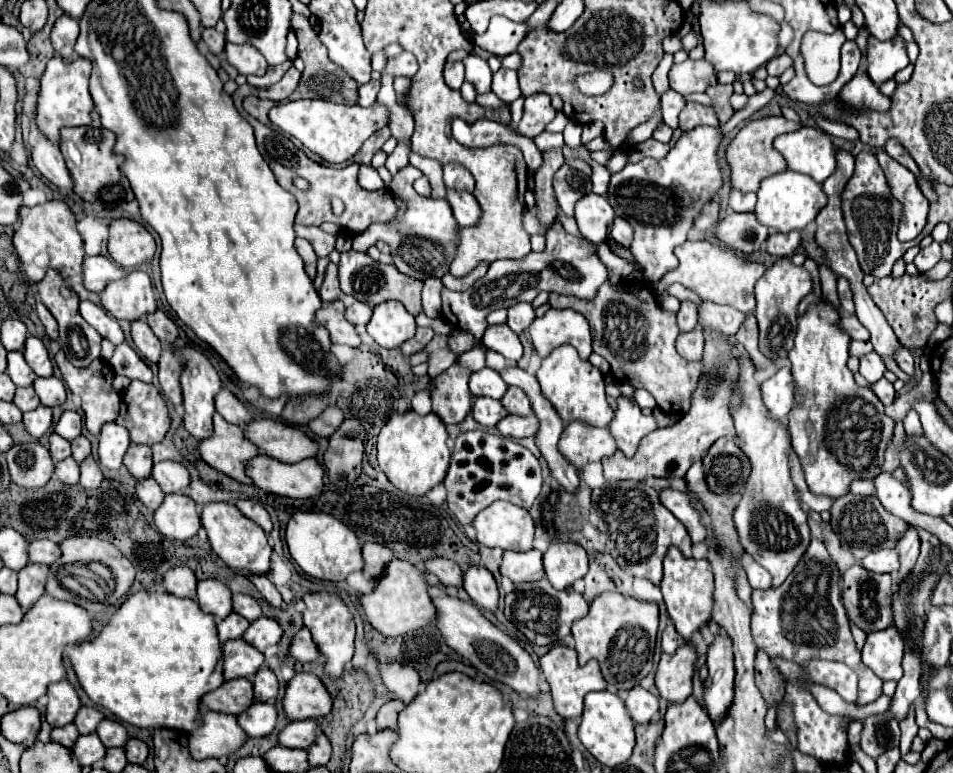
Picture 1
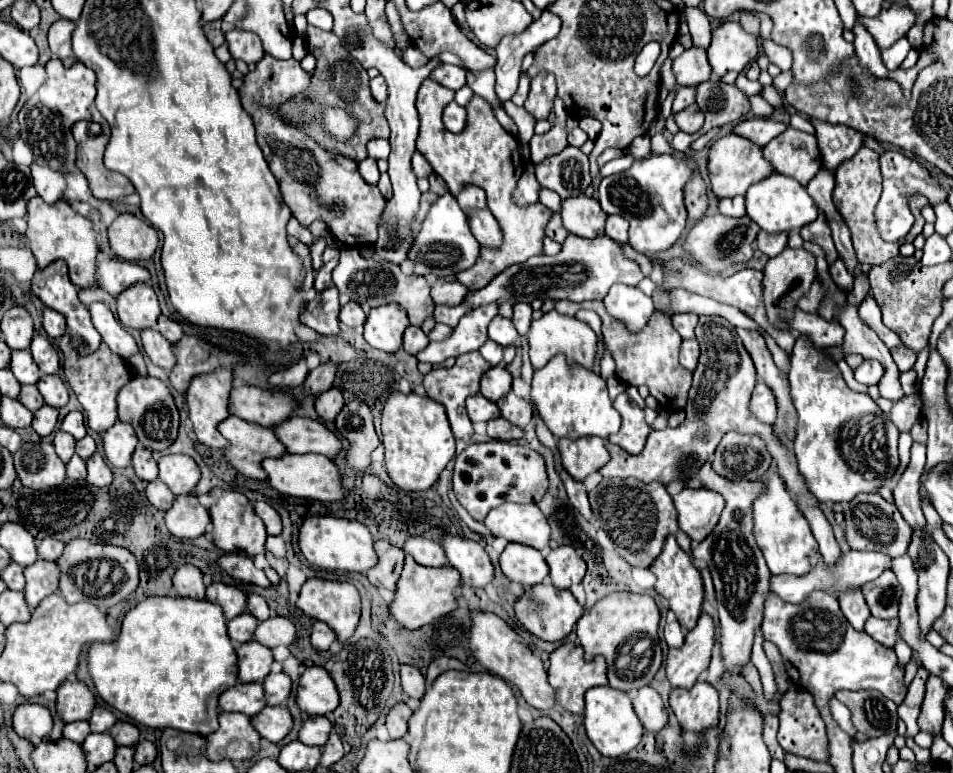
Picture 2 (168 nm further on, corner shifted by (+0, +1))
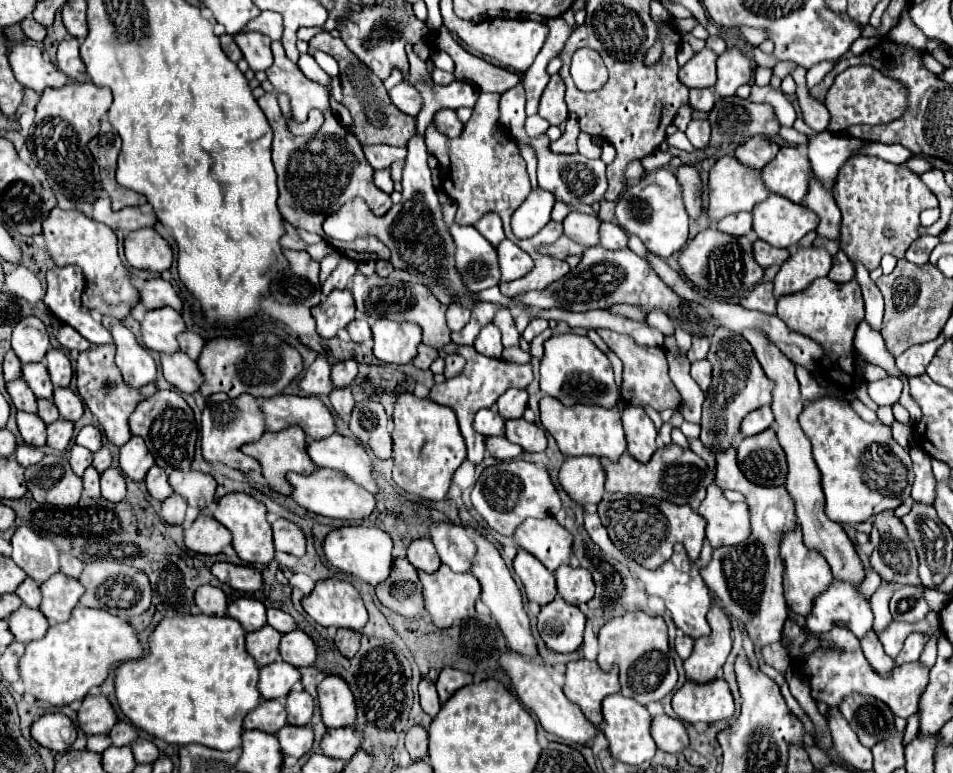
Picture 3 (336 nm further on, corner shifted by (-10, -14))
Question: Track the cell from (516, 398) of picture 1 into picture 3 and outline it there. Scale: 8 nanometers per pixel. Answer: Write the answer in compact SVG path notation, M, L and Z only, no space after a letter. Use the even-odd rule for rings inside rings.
M525 419L507 421L507 435L505 437L511 443L519 445L527 453L541 453L547 449L545 433L535 423L527 423Z

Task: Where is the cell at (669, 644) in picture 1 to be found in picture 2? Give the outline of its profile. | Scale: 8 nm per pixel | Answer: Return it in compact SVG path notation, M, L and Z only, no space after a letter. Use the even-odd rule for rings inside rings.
M671 622L665 626L665 640L667 640L667 646L669 648L681 648L683 646L683 630L679 626L679 622Z

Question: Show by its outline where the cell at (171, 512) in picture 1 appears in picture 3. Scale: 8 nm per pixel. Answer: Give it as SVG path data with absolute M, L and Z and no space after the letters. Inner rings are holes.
M199 515L189 529L185 529L185 545L201 555L217 555L231 543L231 533L211 515Z

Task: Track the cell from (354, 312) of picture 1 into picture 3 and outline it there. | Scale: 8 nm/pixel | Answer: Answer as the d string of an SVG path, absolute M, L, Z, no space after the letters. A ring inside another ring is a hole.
M365 317L353 319L347 325L347 333L349 333L351 341L355 341L355 343L367 343L367 341L371 341L371 327L369 327Z

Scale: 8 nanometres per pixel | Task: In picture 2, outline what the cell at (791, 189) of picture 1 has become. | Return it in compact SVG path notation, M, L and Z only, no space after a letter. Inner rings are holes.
M773 172L769 178L753 184L747 190L747 216L761 226L761 230L765 232L785 232L785 230L799 230L805 224L813 222L819 216L819 210L813 202L813 198L809 196L807 188L803 184L799 184L795 178Z

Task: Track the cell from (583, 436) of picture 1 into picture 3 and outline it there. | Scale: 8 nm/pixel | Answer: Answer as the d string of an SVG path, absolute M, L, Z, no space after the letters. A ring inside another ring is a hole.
M565 457L559 483L575 503L597 505L603 497L605 473L597 457Z

